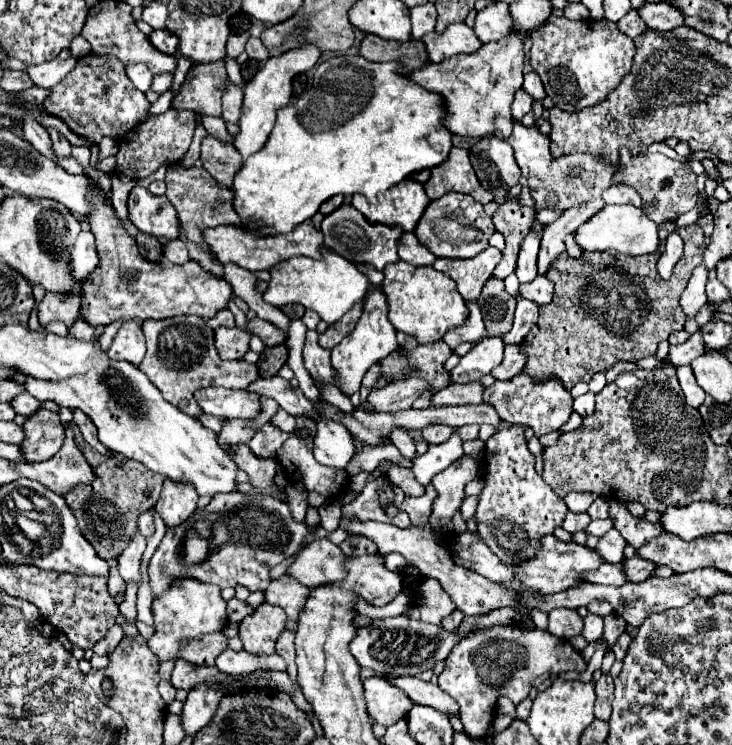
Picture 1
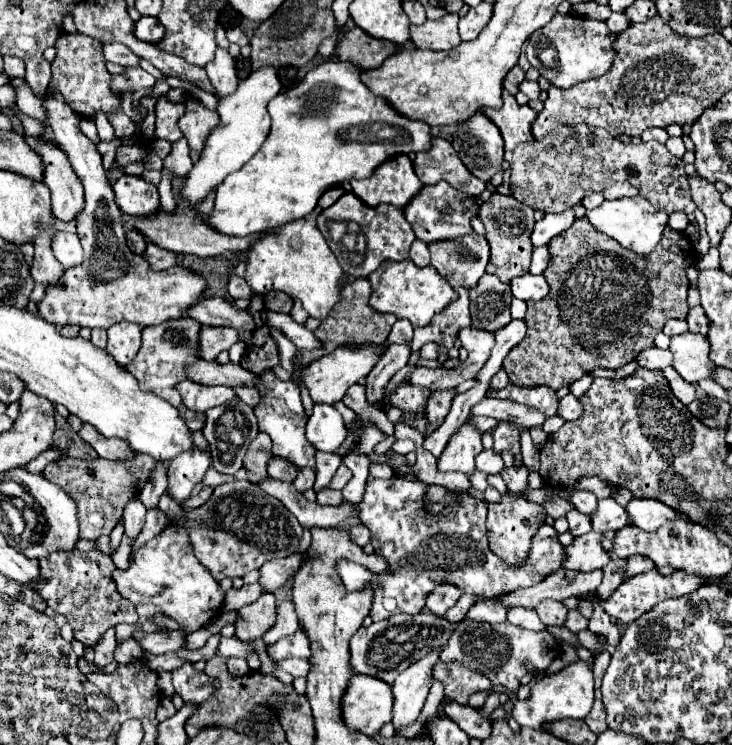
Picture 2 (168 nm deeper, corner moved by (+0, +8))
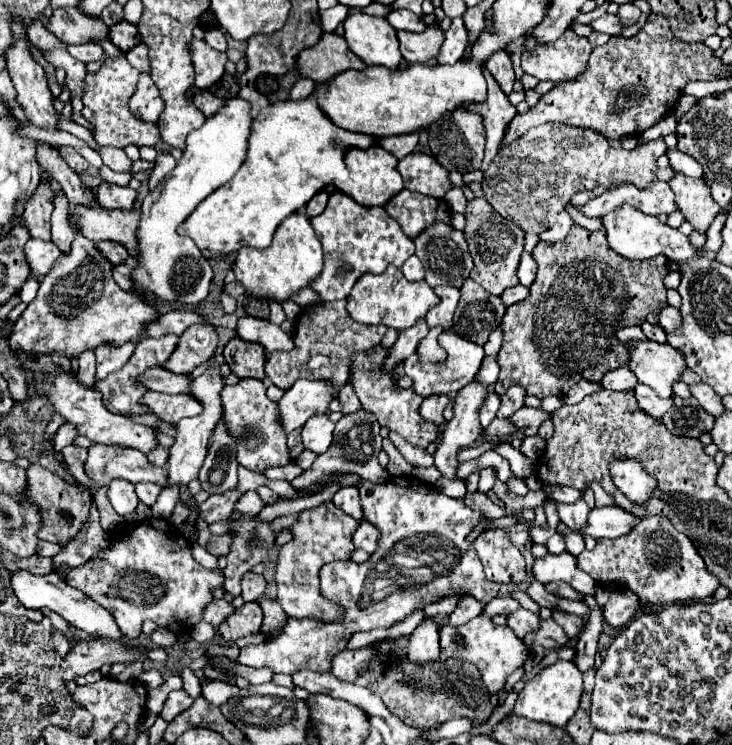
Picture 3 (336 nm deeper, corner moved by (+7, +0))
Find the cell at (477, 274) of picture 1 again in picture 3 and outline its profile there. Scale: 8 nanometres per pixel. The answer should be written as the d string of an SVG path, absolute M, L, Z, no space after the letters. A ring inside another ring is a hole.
M437 220L433 222L433 226L425 228L417 238L413 238L413 242L415 242L415 256L423 262L425 280L431 288L441 286L441 284L461 288L461 284L469 278L469 272L473 270L473 260L469 256L463 232L451 228L451 224Z

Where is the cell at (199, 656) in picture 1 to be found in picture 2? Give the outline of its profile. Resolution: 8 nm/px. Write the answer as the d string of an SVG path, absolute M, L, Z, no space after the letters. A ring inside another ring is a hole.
M158 630L146 634L138 642L142 644L142 650L150 654L168 654L186 648L186 634L182 630Z

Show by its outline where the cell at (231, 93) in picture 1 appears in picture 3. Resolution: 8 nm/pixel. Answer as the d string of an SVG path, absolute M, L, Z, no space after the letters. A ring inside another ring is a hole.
M191 38L189 54L191 54L193 68L195 68L195 86L197 88L209 88L223 76L225 62L227 62L225 52L217 52L217 50L209 48L203 40Z

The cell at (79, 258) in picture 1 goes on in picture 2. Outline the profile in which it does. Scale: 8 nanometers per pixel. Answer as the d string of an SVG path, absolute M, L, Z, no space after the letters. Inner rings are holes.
M60 232L52 242L52 252L64 268L72 268L84 260L84 252L80 246L80 238L76 232Z

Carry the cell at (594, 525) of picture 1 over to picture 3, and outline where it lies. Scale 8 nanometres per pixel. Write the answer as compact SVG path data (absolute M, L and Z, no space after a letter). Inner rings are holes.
M553 534L547 542L545 542L545 548L549 554L561 554L565 550L565 542L563 542L563 536L559 534Z

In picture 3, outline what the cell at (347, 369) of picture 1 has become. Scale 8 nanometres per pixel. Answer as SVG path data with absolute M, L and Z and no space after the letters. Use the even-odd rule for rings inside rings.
M297 380L279 402L279 420L285 434L301 428L311 416L325 414L333 400L333 386L321 380Z

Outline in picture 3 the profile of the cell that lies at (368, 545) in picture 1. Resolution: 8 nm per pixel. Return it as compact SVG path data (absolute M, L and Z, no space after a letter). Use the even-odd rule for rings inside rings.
M363 520L363 522L359 524L359 528L357 528L357 532L353 534L353 544L355 544L357 548L363 548L365 552L373 554L373 552L375 552L375 548L377 548L379 536L381 536L381 534L379 534L379 530L377 530L371 522Z

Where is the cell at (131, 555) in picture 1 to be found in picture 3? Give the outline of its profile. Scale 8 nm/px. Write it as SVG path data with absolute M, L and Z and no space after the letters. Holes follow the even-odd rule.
M113 480L107 486L107 498L109 498L113 510L117 510L117 514L121 514L121 516L133 512L139 502L137 494L133 492L133 484L127 480Z

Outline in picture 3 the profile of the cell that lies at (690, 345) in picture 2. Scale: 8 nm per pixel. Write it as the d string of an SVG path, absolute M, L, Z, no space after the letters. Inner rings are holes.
M631 340L625 344L629 352L629 370L637 376L639 384L645 384L655 390L659 398L669 398L671 384L679 380L679 374L685 368L685 362L681 360L681 352L675 348L669 348L669 344L657 344L657 342L637 342Z

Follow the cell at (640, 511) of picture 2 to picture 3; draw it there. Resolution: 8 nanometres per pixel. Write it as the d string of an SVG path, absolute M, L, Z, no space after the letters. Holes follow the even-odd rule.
M617 506L593 508L589 512L587 526L581 528L579 534L591 536L595 540L601 540L601 538L619 538L625 532L629 532L629 528L633 528L633 524L637 524L637 520L639 518L635 518L633 514L625 514Z

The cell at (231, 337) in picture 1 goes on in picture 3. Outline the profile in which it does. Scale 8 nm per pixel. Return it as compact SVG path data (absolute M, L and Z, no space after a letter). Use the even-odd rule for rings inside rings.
M193 324L181 334L175 352L169 356L163 368L175 374L187 374L199 364L207 362L213 356L215 348L217 348L215 328L211 324Z

